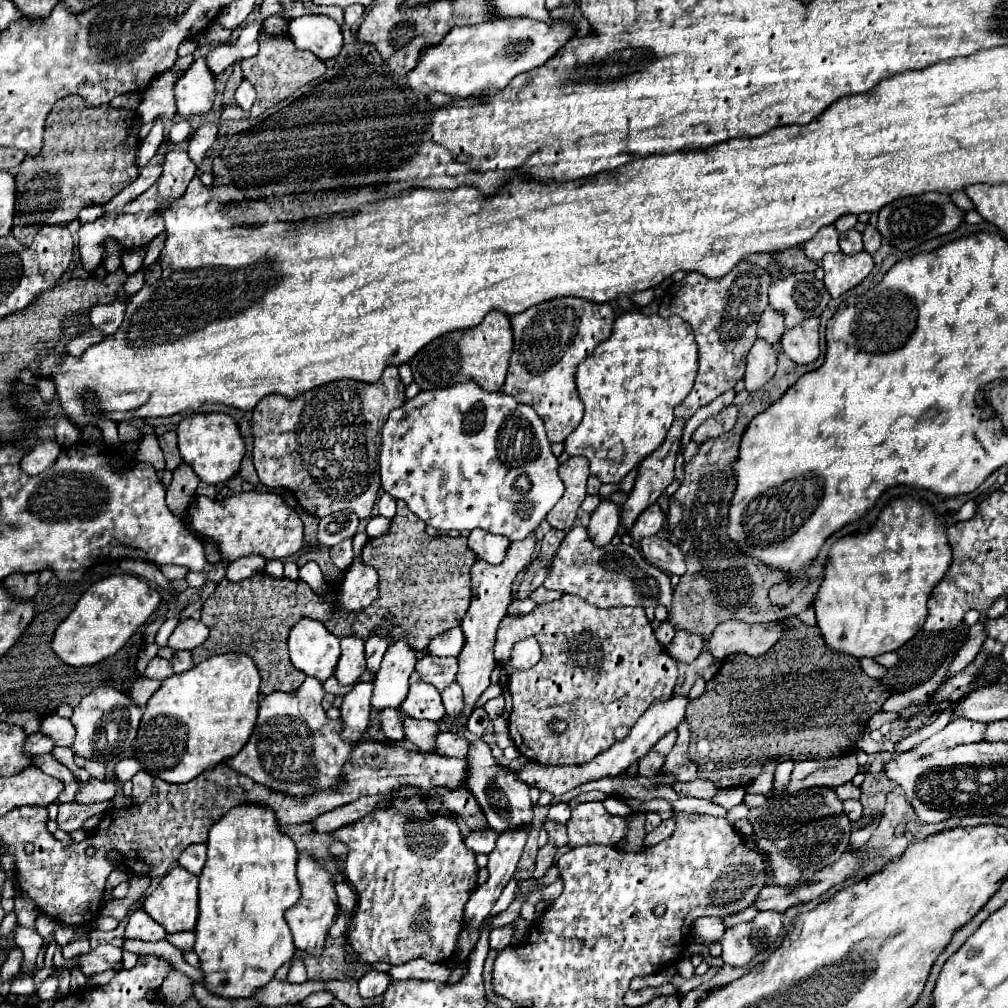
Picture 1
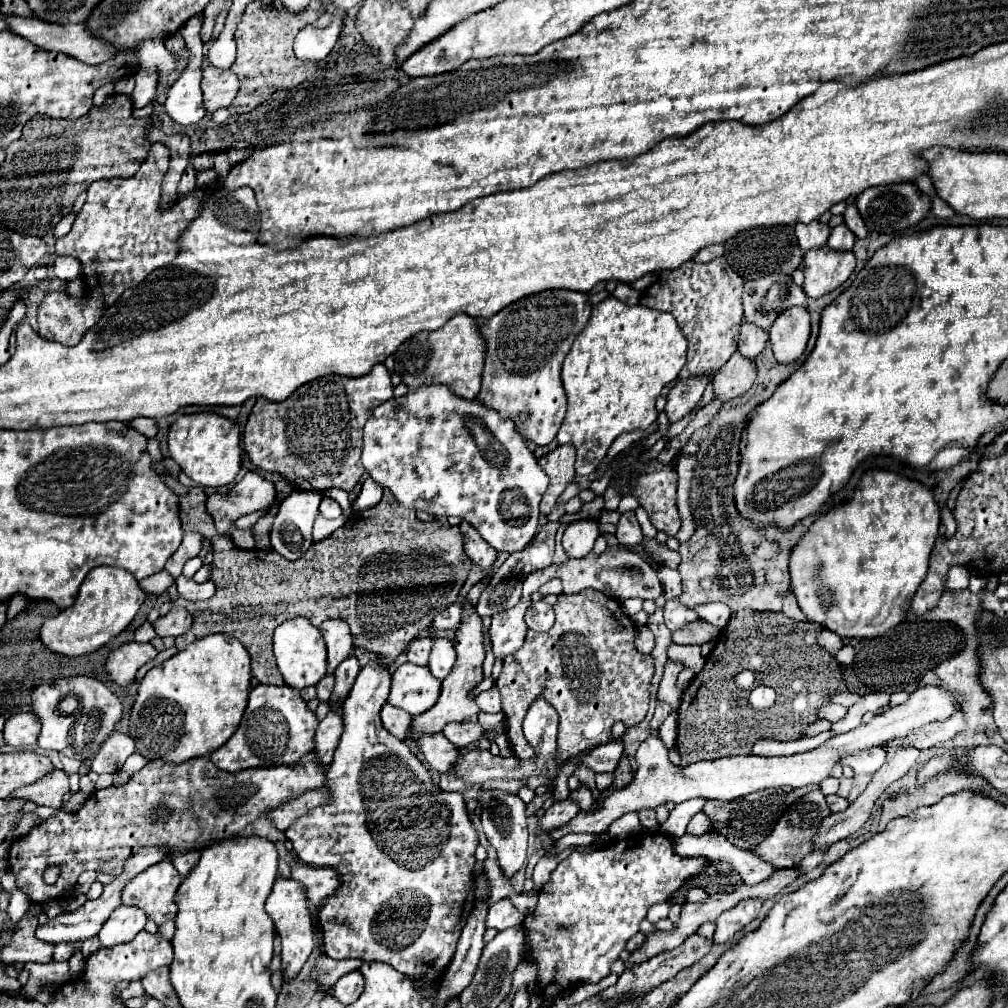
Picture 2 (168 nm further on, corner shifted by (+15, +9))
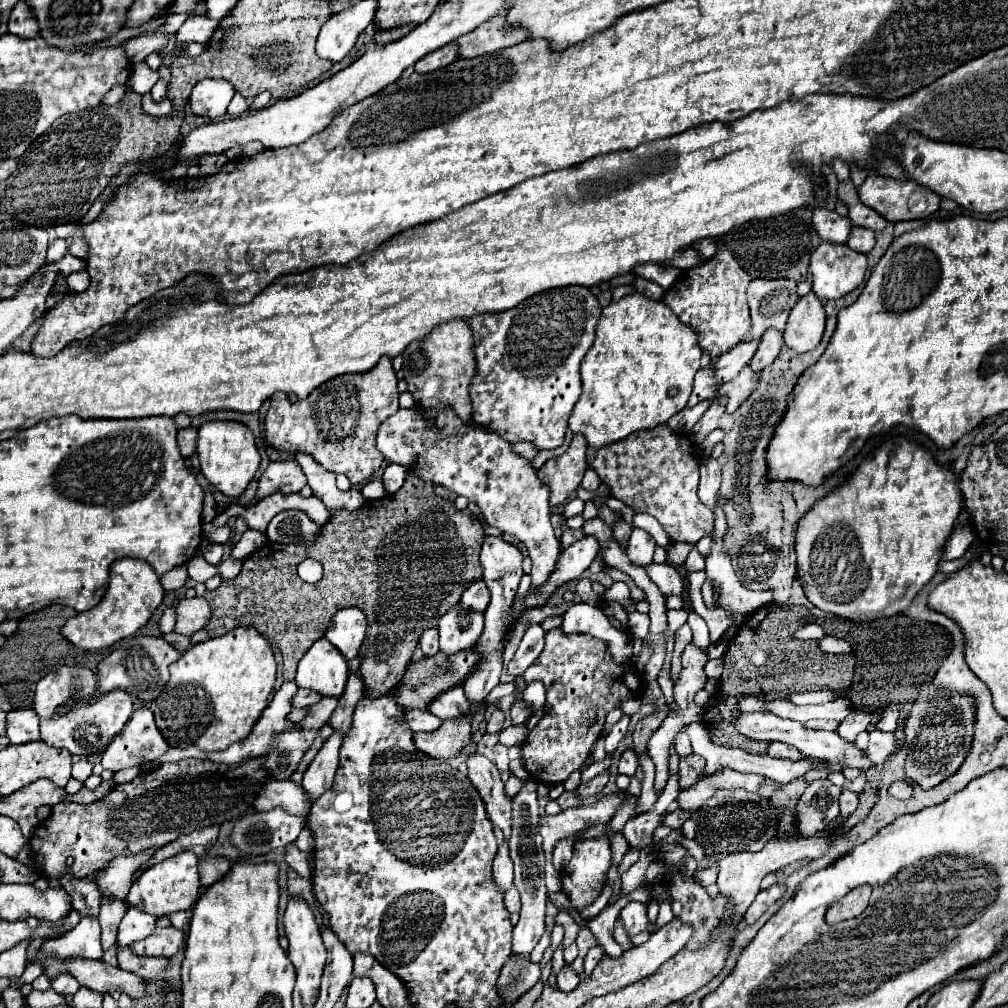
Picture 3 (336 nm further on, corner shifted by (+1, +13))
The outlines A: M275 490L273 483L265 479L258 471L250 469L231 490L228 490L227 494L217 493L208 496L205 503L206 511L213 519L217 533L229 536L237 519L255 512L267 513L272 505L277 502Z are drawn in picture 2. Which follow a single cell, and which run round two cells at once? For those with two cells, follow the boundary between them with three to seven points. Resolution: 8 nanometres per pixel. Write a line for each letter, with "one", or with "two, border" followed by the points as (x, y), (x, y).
A: one

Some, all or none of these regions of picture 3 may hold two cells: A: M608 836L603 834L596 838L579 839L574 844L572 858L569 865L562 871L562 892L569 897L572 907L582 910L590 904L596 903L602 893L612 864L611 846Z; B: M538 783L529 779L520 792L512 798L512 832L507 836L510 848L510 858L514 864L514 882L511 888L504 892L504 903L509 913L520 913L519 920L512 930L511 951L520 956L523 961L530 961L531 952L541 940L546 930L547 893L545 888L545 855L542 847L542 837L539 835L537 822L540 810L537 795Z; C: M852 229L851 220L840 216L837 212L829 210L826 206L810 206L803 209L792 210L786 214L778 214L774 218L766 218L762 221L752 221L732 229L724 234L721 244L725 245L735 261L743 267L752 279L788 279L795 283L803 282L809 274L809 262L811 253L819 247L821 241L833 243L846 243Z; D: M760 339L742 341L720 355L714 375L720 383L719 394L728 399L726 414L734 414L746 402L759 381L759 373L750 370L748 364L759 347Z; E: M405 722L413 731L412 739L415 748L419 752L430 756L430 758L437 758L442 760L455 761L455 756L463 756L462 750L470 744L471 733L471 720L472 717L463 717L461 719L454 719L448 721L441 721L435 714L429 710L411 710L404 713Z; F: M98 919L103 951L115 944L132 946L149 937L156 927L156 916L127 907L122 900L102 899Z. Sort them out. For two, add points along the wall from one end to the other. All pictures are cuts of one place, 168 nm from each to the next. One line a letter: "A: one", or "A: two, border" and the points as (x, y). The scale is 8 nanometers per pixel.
A: one
B: two, border (514, 884), (519, 893), (520, 912)
C: two, border (813, 206), (811, 209), (811, 224), (822, 240)
D: two, border (747, 365), (730, 380), (720, 385)
E: two, border (442, 721), (441, 725), (432, 731), (414, 733)
F: two, border (128, 907), (118, 923), (117, 943)

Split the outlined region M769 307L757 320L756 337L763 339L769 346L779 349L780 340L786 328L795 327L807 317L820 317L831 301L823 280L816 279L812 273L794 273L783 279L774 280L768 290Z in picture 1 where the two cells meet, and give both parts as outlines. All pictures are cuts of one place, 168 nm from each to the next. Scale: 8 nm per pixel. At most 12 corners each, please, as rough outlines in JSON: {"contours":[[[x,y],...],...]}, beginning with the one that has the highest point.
{"contours":[[[812,273],[774,280],[769,306],[786,328],[820,317],[831,301]],[[766,307],[757,320],[757,339],[779,349],[784,318]]]}

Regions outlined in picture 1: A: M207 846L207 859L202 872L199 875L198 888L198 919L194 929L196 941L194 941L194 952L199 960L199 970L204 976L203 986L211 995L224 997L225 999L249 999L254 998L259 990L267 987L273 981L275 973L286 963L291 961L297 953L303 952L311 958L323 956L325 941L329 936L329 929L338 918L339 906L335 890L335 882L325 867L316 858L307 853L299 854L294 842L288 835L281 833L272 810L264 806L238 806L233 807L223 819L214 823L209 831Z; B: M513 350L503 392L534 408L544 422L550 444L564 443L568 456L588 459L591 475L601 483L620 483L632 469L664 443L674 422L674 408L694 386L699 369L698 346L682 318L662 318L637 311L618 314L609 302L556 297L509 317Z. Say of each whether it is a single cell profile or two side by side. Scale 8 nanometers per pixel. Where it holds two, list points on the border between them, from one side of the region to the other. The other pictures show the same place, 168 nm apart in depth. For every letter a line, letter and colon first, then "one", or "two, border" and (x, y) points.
A: two, border (299, 854), (296, 878), (300, 893), (296, 902), (283, 914), (298, 950)
B: two, border (616, 314), (607, 337), (575, 368), (575, 389), (583, 406), (583, 414), (564, 442)

